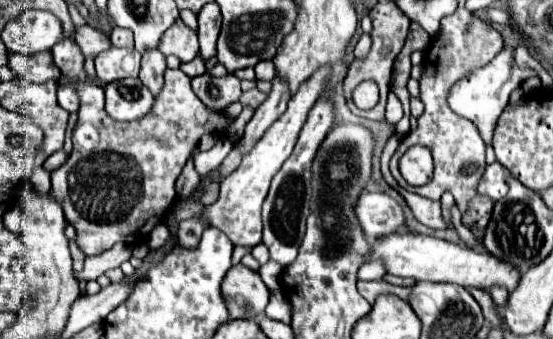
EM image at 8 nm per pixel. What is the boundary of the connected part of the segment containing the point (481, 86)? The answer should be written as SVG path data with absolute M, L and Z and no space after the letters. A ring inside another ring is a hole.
M504 47L486 67L482 69L476 69L474 73L470 73L466 79L458 81L450 95L448 95L448 105L452 107L454 113L458 113L460 117L466 117L470 119L486 145L492 145L492 137L494 137L494 129L498 125L498 117L500 113L504 111L504 107L508 105L508 97L510 93L520 87L523 82L531 77L537 76L532 69L520 69L516 63L514 63L514 51L510 47Z

